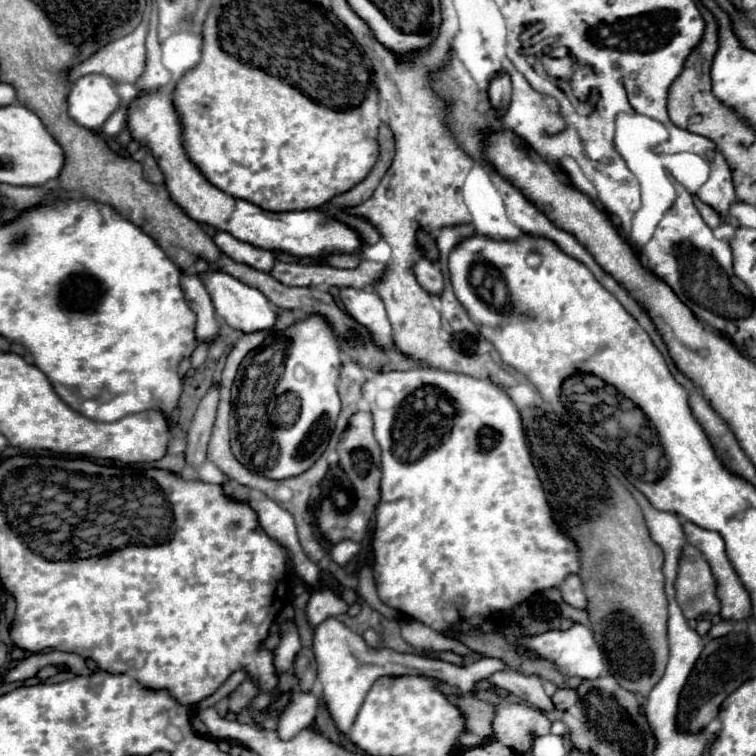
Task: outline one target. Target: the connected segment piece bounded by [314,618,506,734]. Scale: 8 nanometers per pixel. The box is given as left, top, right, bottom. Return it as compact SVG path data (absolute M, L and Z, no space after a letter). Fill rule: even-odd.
M328 618L314 630L314 654L318 662L318 682L322 684L322 700L330 712L330 718L334 720L334 726L338 732L346 734L368 694L372 684L380 676L404 676L404 674L426 674L440 682L452 684L460 688L462 692L472 692L476 688L476 682L488 680L492 672L504 670L506 664L496 658L480 658L476 662L458 666L434 658L424 658L418 654L400 654L390 648L372 648L366 644L366 640L352 632L348 626L344 626L336 618Z

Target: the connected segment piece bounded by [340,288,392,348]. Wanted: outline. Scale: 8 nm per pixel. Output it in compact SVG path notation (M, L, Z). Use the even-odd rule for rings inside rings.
M342 288L340 300L346 306L348 314L374 334L380 346L384 348L392 346L392 326L386 316L384 304L380 296L376 296L376 292L358 290L358 288Z

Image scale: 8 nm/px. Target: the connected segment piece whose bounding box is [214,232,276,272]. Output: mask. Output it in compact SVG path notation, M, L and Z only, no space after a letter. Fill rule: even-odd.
M216 232L214 236L214 242L216 246L228 254L232 260L236 262L242 262L242 264L248 264L256 270L262 270L262 272L270 272L274 268L274 262L276 262L276 256L272 252L266 252L266 250L260 250L260 248L254 248L252 244L244 244L240 240L236 240L232 234L228 232Z

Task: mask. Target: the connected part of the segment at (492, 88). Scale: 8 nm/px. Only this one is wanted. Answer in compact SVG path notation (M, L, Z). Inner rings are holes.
M506 72L498 74L490 86L488 86L488 96L490 96L490 102L496 110L504 110L510 102L510 94L512 94L512 82L510 82L510 76Z

